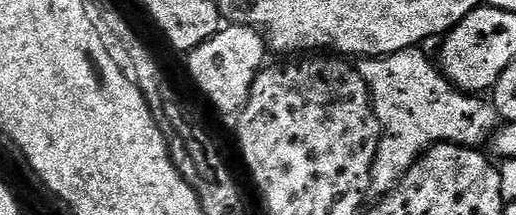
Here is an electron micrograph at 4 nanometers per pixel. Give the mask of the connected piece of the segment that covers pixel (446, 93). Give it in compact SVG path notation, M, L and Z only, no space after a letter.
M425 48L405 49L391 57L375 57L364 69L366 86L370 92L370 102L374 105L374 114L382 129L382 140L378 143L376 159L370 172L370 193L385 195L402 180L426 150L433 145L449 143L452 145L469 145L482 147L493 138L494 130L499 128L500 118L489 100L478 95L463 93L454 88L450 80L442 74L441 68L425 53Z

